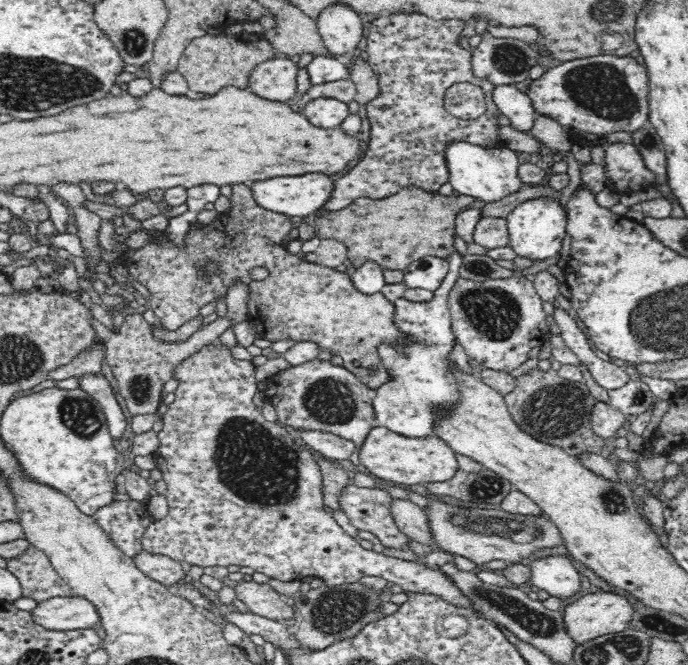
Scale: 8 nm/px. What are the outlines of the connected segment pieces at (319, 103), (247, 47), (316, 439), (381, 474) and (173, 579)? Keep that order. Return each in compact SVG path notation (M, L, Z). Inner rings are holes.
M320 97L302 105L303 115L314 127L331 129L339 127L349 115L348 105L332 97Z
M243 31L228 37L210 33L190 42L177 64L177 71L186 79L188 89L192 92L204 92L209 97L225 86L234 85L236 88L246 89L250 70L256 64L274 59L277 55L264 35Z
M308 429L296 430L300 431L300 438L310 446L311 450L316 450L329 459L346 460L354 452L354 443L337 434Z
M378 424L360 447L359 461L374 478L395 484L427 484L450 480L459 469L456 453L440 436L402 436Z
M144 550L135 556L133 561L146 576L160 584L166 584L171 589L187 574L180 562L164 555L150 554Z

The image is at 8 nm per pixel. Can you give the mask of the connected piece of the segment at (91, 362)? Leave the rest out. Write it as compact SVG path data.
M97 343L91 348L91 351L80 353L69 365L50 371L48 378L54 378L58 381L71 376L80 378L86 375L96 375L100 372L104 352L104 345Z

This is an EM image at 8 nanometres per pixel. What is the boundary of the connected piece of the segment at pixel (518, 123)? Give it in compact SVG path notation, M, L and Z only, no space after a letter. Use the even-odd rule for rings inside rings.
M498 85L492 92L492 100L500 114L507 116L512 128L526 133L532 128L536 116L525 92L518 91L513 85Z

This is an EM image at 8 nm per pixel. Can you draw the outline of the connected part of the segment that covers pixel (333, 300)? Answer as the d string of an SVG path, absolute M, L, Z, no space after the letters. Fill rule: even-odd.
M234 184L231 187L230 211L219 214L210 224L194 222L184 236L182 244L174 244L166 231L152 230L154 232L151 238L148 238L143 247L134 248L117 260L127 268L128 276L150 291L152 298L148 301L149 307L160 319L162 326L171 331L178 330L189 320L198 317L200 308L210 302L217 304L220 298L225 301L232 286L244 284L249 291L249 298L246 300L246 321L256 331L256 338L264 338L272 343L280 340L314 342L320 347L320 351L340 356L342 367L353 372L355 377L375 392L383 384L390 382L393 376L384 366L379 348L382 345L405 347L411 343L409 336L395 323L395 303L387 300L382 292L362 293L354 287L351 276L347 273L336 271L318 261L307 261L298 257L297 253L290 252L287 244L293 229L292 218L262 209L254 199L250 184ZM209 262L215 264L216 272L210 273L210 269L207 269ZM252 268L266 268L268 277L260 282L252 280L248 273Z

